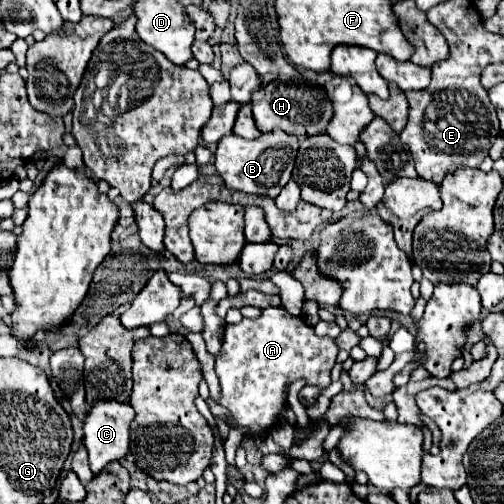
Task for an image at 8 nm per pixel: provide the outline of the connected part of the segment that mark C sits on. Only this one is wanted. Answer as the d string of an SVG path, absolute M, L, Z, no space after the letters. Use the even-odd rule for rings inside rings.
M100 401L96 403L86 419L84 419L84 445L88 449L88 457L90 457L90 469L92 473L100 473L110 461L114 459L122 459L128 453L128 445L130 445L130 421L134 419L134 411L128 403L118 403L118 401Z

